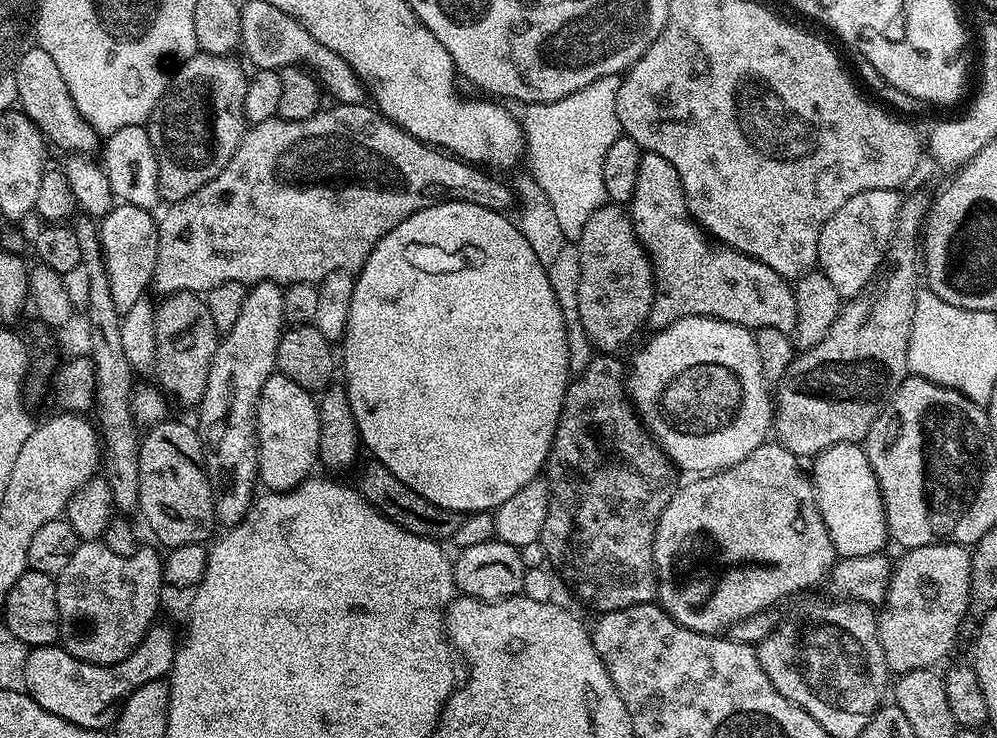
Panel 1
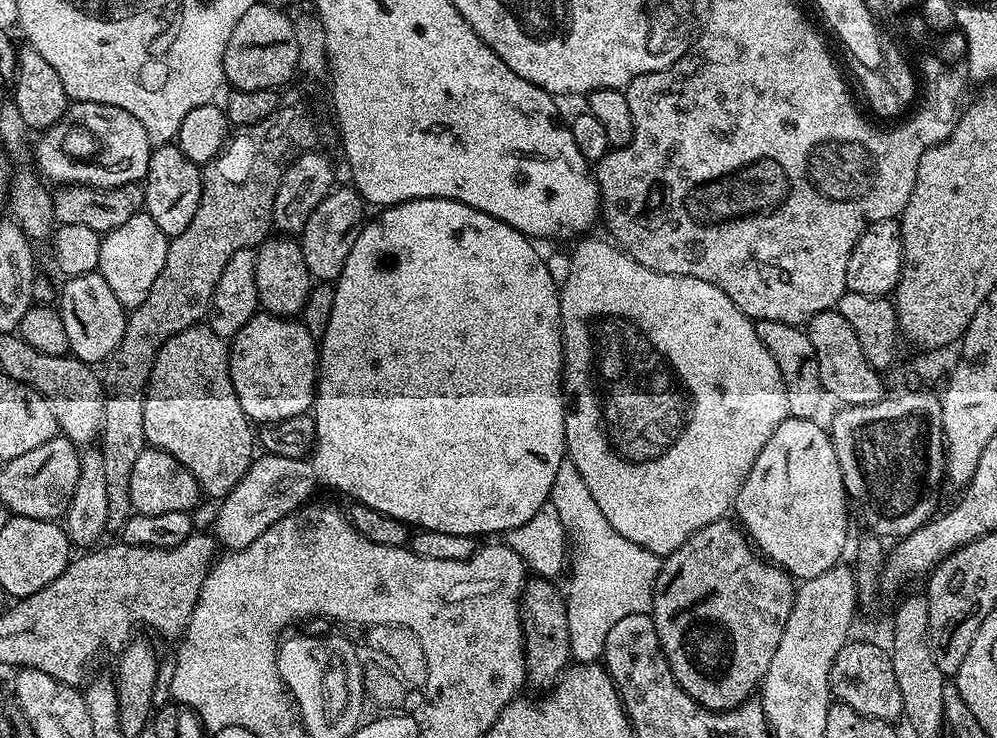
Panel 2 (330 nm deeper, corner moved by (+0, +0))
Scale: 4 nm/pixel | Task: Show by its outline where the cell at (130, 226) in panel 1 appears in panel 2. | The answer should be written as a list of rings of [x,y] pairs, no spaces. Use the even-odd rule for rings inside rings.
[[[147,211],[134,214],[130,222],[118,226],[118,230],[103,233],[100,242],[99,274],[106,278],[106,286],[114,290],[114,298],[118,298],[120,305],[126,310],[142,306],[146,302],[146,294],[150,294],[150,286],[162,274],[166,266],[169,237],[158,230],[158,222],[148,216]]]

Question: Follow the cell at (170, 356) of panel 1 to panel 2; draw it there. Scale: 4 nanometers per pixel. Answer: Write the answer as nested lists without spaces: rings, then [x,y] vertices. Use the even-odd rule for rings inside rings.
[[[207,326],[187,328],[174,334],[160,347],[159,354],[153,360],[148,390],[144,394],[145,441],[182,462],[182,466],[194,474],[201,493],[205,497],[213,496],[216,502],[231,494],[254,459],[254,428],[242,410],[232,385],[232,369],[228,367],[229,351],[229,345],[222,337]]]

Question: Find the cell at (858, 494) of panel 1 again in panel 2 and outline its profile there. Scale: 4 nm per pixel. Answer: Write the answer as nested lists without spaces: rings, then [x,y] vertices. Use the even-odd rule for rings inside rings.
[[[789,418],[780,423],[778,430],[774,430],[774,434],[770,434],[770,442],[766,442],[766,446],[762,446],[762,454],[758,454],[750,474],[746,474],[746,482],[742,482],[740,492],[736,495],[734,516],[737,521],[742,523],[755,547],[765,557],[768,557],[773,563],[783,568],[785,572],[795,577],[797,581],[803,582],[810,578],[818,578],[818,574],[822,574],[833,568],[835,564],[841,563],[843,556],[840,555],[843,554],[844,547],[848,544],[848,496],[844,493],[844,472],[840,469],[840,460],[836,457],[836,448],[832,445],[831,438],[824,433],[824,428],[820,425],[820,422]]]

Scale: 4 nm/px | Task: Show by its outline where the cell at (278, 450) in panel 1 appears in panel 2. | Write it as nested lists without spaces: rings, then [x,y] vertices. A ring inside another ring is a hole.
[[[257,314],[236,336],[231,337],[228,367],[232,369],[232,385],[249,421],[260,426],[277,424],[295,416],[303,416],[313,407],[318,379],[318,344],[299,319]]]

